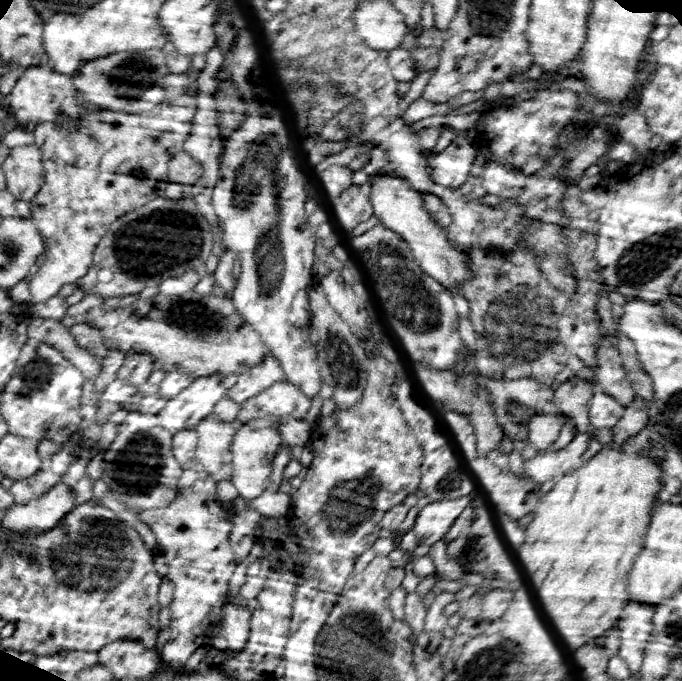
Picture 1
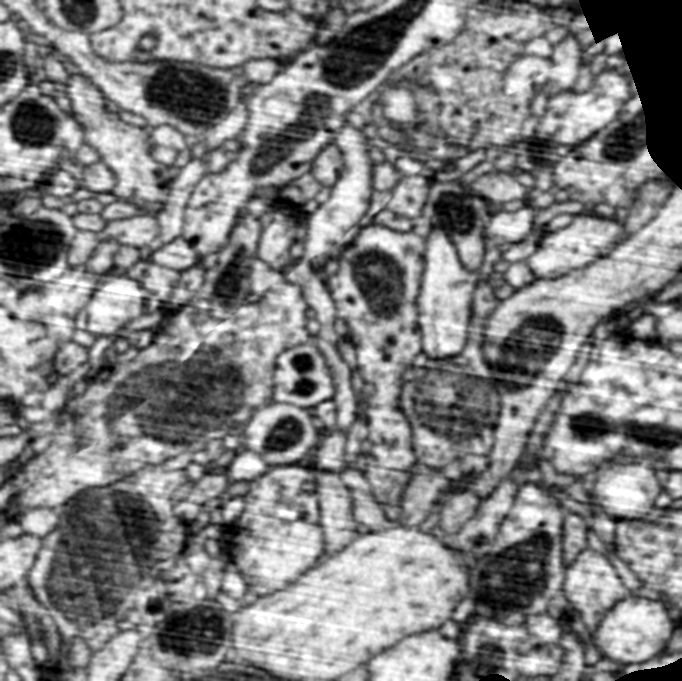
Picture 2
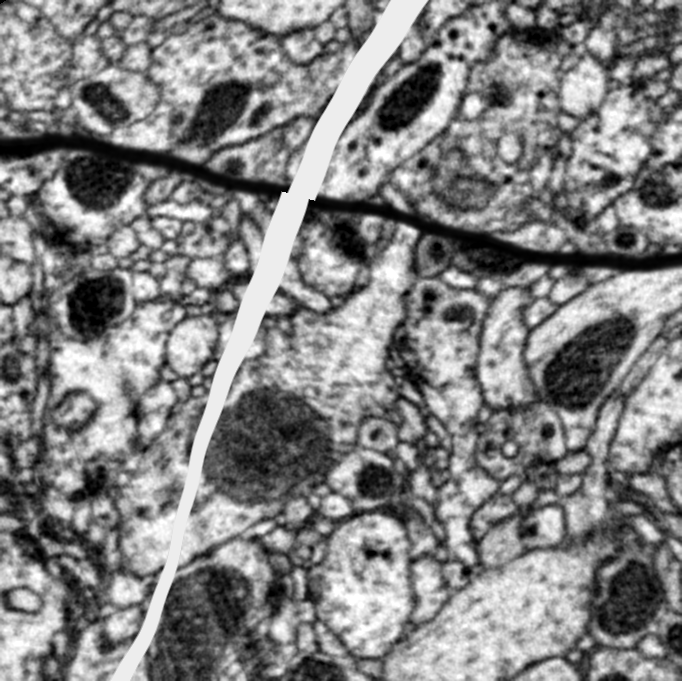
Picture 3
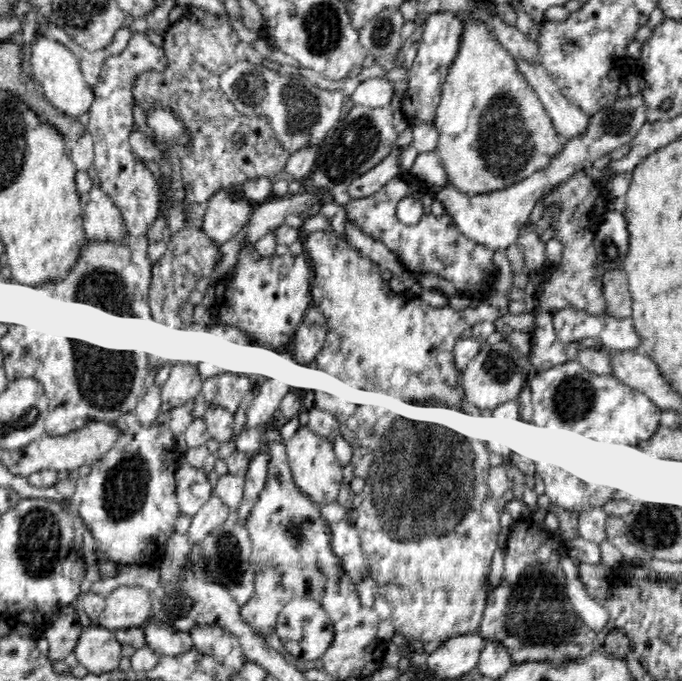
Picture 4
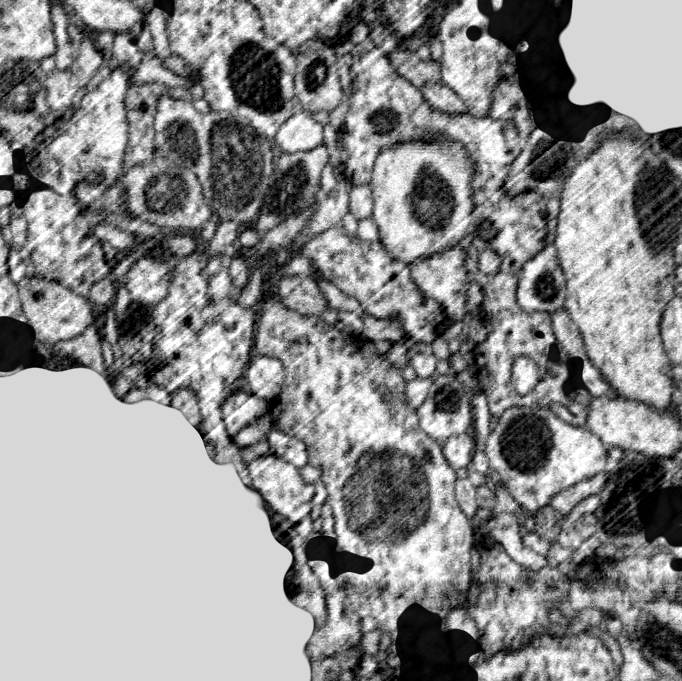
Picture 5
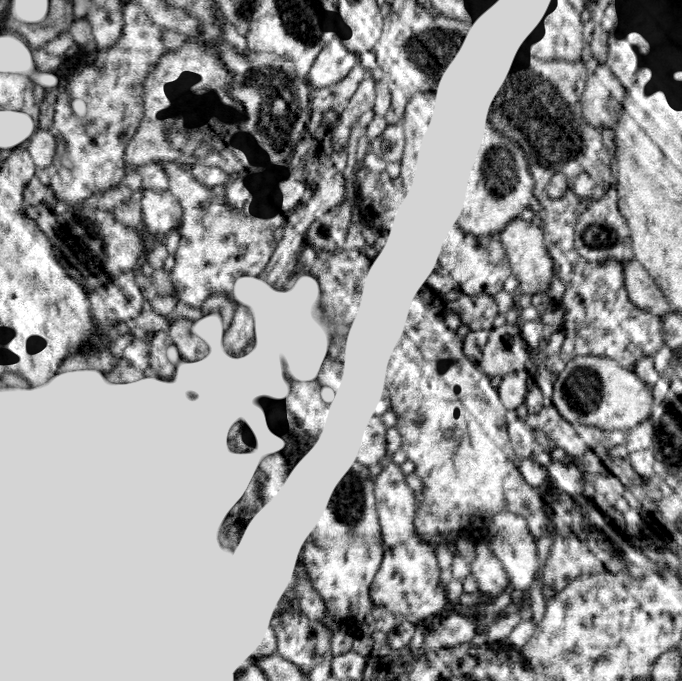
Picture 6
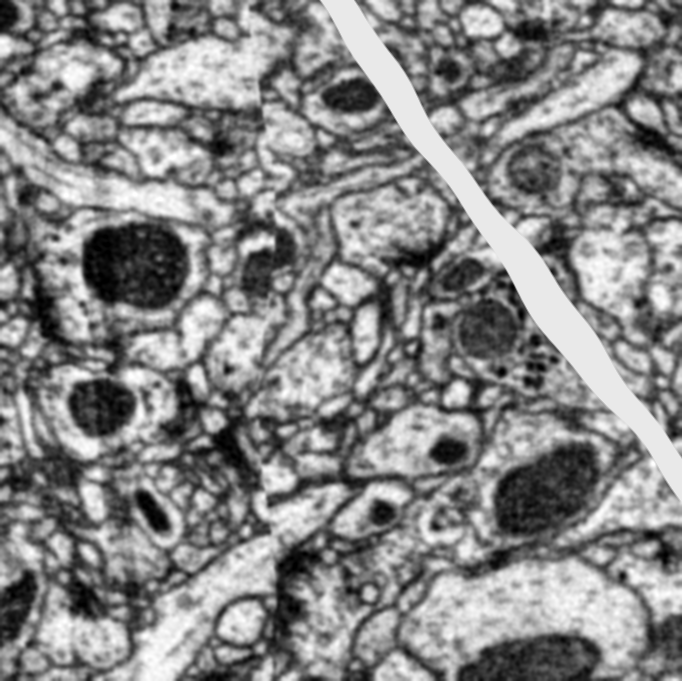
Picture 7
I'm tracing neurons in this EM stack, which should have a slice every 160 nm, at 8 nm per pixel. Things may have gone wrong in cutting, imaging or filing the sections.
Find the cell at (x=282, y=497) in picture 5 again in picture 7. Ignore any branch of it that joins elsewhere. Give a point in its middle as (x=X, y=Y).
(x=248, y=347)

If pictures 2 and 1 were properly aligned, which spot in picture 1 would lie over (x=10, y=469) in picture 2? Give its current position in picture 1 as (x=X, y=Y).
(x=268, y=641)

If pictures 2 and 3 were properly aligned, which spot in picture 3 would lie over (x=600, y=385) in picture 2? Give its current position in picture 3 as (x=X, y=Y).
(x=663, y=378)

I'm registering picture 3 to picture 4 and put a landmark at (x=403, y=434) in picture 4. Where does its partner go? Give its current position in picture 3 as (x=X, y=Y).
(x=292, y=408)

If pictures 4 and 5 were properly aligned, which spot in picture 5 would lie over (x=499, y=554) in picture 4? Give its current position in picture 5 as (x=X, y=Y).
(x=469, y=562)

